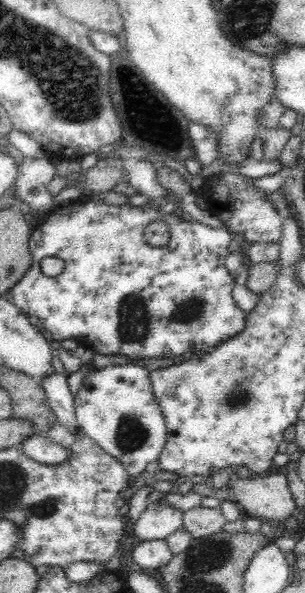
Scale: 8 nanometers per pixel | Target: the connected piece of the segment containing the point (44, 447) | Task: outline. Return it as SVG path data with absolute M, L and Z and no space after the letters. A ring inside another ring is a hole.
M33 433L21 442L21 449L28 458L39 463L60 463L70 454L70 450L52 442L45 434Z

